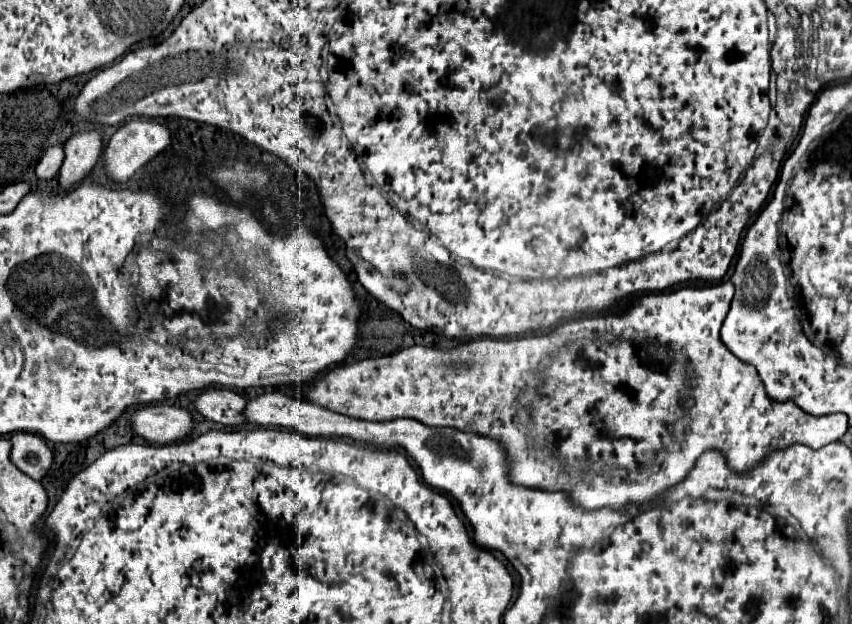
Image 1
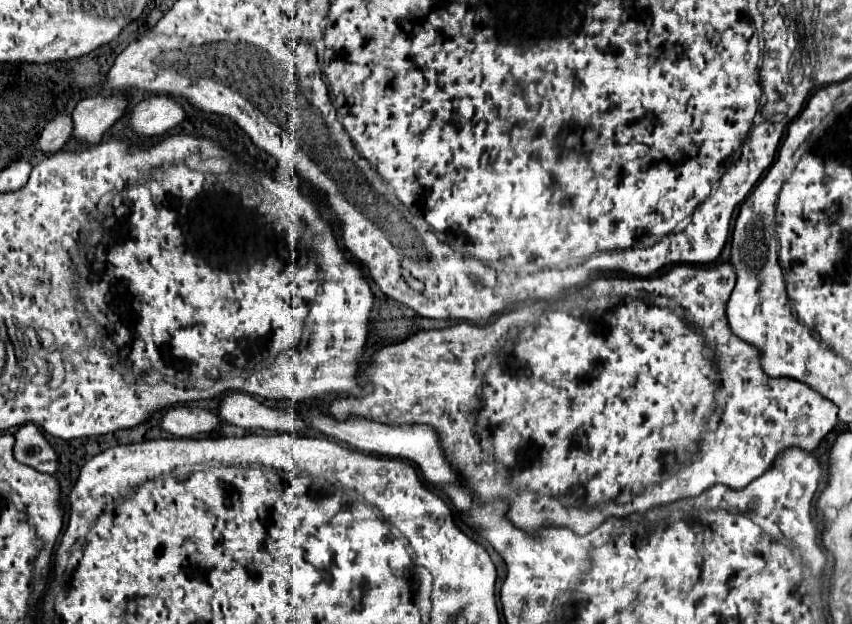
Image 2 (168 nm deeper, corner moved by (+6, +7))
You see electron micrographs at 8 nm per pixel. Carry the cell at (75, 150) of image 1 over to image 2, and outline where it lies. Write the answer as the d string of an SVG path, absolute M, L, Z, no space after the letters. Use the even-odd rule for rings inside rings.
M123 94L83 98L73 110L73 136L87 144L99 142L113 122L127 112L127 106L129 98Z

